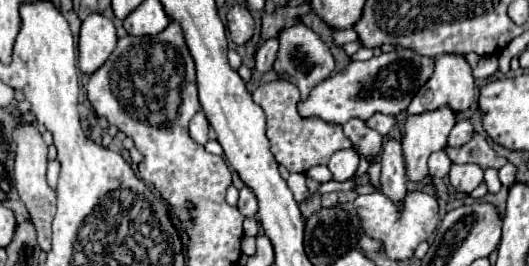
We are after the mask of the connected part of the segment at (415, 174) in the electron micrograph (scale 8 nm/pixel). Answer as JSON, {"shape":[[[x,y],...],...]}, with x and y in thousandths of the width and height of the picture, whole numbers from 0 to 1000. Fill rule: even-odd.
{"shape":[[[847,402],[794,432],[771,432],[760,515],[767,658],[775,680],[809,665],[809,590],[817,568],[843,553],[851,485],[862,462],[862,425]]]}

